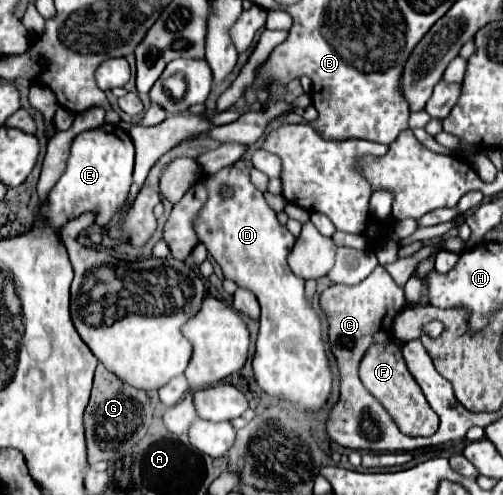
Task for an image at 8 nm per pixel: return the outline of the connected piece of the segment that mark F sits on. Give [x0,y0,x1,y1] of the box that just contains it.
[359,341,439,437]

